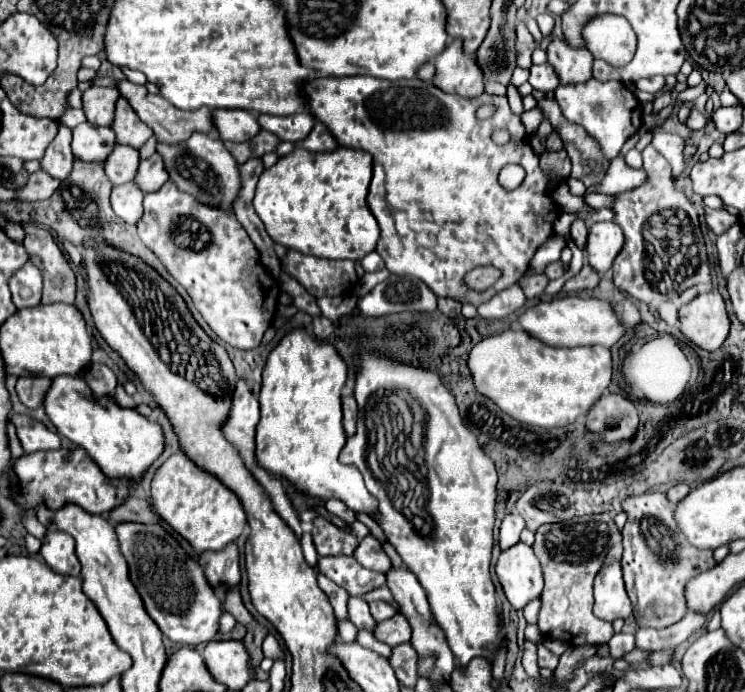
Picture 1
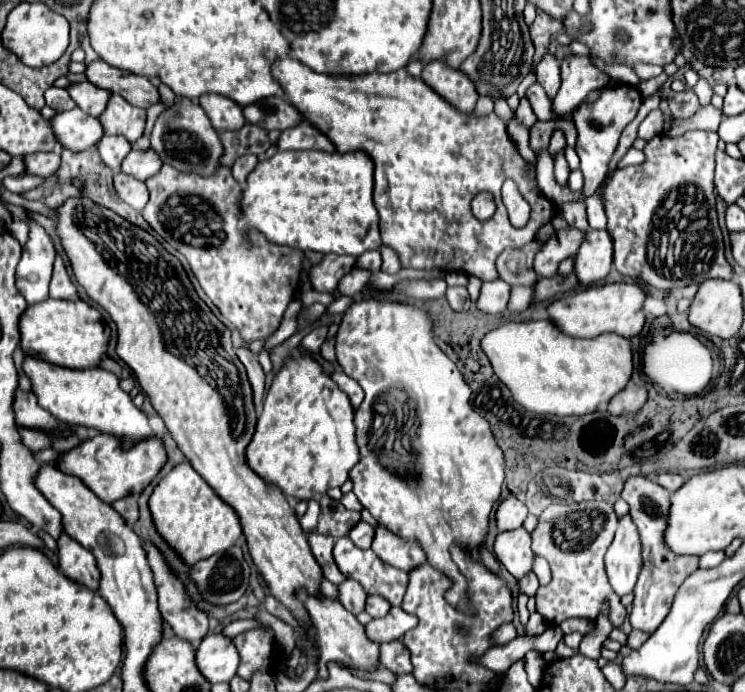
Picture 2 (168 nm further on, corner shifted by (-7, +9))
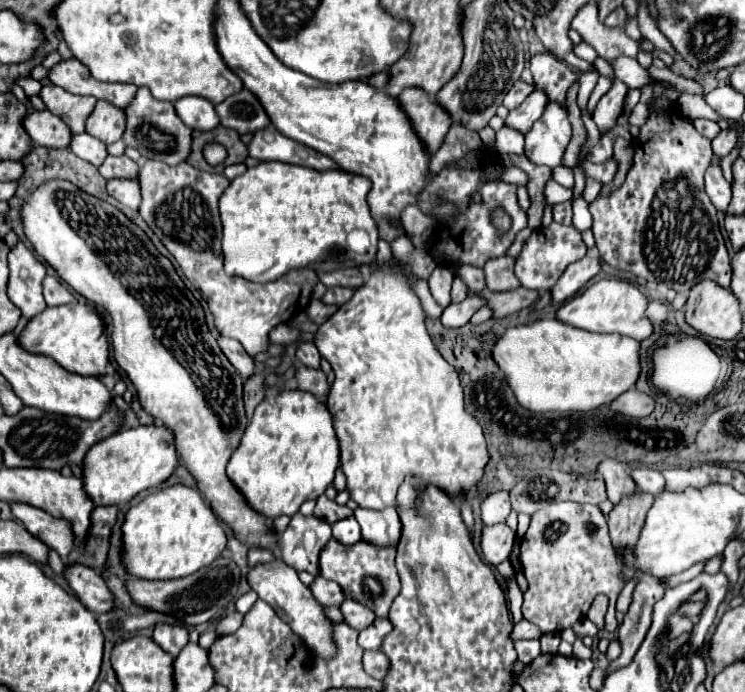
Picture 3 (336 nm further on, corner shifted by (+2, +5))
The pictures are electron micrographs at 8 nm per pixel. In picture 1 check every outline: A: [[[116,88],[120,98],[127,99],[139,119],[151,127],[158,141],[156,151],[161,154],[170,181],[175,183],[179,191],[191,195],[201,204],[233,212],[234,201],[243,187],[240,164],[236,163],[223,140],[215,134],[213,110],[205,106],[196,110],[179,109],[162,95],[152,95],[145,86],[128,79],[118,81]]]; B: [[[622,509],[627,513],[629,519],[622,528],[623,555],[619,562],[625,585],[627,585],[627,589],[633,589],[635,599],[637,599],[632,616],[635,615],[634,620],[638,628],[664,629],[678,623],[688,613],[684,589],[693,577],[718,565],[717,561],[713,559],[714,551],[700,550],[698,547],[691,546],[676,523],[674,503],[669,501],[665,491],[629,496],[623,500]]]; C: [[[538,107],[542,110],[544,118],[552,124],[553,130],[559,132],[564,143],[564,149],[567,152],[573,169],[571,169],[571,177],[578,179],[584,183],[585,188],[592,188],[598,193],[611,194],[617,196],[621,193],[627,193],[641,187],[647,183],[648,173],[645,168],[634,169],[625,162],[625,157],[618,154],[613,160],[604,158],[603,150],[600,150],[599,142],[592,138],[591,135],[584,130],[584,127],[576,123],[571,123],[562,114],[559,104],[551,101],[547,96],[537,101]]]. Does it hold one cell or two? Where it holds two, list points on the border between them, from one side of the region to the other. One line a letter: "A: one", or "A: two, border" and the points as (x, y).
A: two, border (215, 134), (209, 135), (196, 131), (183, 142), (175, 144), (158, 143)
B: one
C: two, border (610, 160), (603, 179), (595, 189)

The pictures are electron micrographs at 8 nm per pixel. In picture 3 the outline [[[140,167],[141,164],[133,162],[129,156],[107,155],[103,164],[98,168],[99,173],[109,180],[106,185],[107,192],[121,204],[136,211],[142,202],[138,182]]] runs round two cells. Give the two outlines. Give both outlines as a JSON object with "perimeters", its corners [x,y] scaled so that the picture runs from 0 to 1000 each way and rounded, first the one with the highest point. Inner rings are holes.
{"perimeters":[[[[144,224],[144,228],[141,228],[132,246],[144,260],[150,257],[183,260],[187,256],[188,241],[189,237],[187,234],[179,234],[173,225]]],[[[150,257],[144,263],[142,275],[162,295],[173,298],[176,303],[187,301],[191,292],[191,280],[185,259],[176,260],[170,257]]]]}

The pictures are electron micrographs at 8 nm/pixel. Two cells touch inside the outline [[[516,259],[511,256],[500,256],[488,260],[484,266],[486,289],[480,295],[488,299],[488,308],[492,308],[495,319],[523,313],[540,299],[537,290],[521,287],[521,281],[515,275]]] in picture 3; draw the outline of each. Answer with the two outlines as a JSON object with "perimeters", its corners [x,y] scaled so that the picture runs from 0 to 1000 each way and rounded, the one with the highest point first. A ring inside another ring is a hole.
{"perimeters":[[[[671,370],[655,376],[650,384],[652,418],[659,422],[681,422],[699,415],[699,406],[691,397],[693,374]]],[[[698,415],[681,422],[659,422],[656,418],[644,421],[644,426],[655,432],[655,445],[660,445],[664,461],[675,461],[683,455],[702,452],[725,432],[725,421]]]]}

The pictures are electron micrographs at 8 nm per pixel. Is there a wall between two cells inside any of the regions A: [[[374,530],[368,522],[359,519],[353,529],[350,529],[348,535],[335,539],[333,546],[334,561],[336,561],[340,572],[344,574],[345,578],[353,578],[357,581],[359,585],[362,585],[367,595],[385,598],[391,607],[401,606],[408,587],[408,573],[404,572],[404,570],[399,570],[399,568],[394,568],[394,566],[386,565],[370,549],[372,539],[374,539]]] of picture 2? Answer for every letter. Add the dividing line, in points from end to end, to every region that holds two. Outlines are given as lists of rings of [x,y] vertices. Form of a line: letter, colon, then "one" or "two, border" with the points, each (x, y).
A: two, border (348, 535), (360, 548), (369, 549)

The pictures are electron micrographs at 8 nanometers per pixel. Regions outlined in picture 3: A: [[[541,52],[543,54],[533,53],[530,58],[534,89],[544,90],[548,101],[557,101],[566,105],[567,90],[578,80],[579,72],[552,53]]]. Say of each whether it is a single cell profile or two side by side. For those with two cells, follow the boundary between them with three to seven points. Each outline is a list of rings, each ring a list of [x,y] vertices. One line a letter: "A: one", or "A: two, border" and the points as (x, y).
A: one

